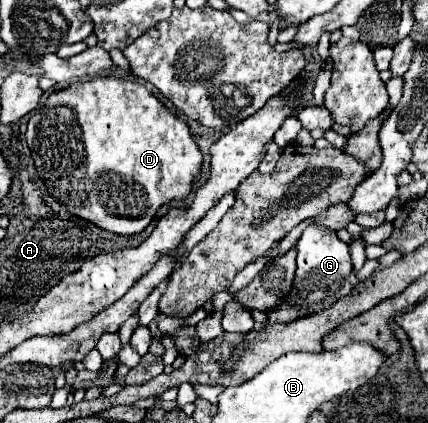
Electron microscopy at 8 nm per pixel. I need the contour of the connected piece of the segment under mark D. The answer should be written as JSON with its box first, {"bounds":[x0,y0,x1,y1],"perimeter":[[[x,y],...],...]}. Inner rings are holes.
{"bounds":[26,76,202,236],"perimeter":[[[114,76],[74,82],[64,90],[52,92],[46,106],[28,120],[26,142],[38,176],[46,182],[48,192],[70,214],[122,236],[142,232],[162,204],[174,198],[184,198],[202,166],[202,152],[196,146],[188,124],[148,94],[142,84]]]}

